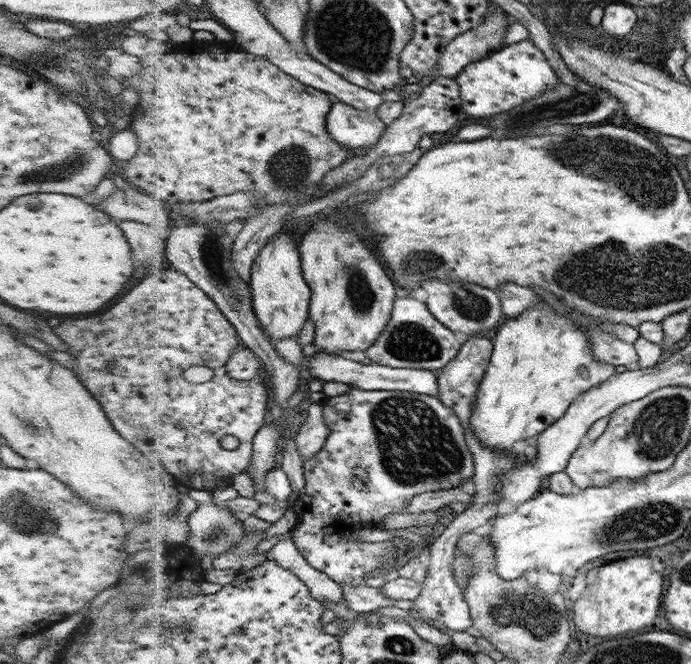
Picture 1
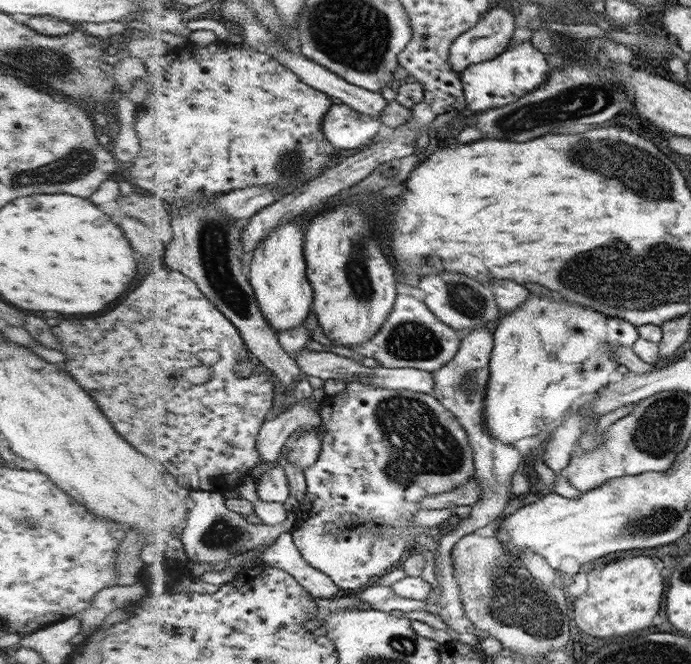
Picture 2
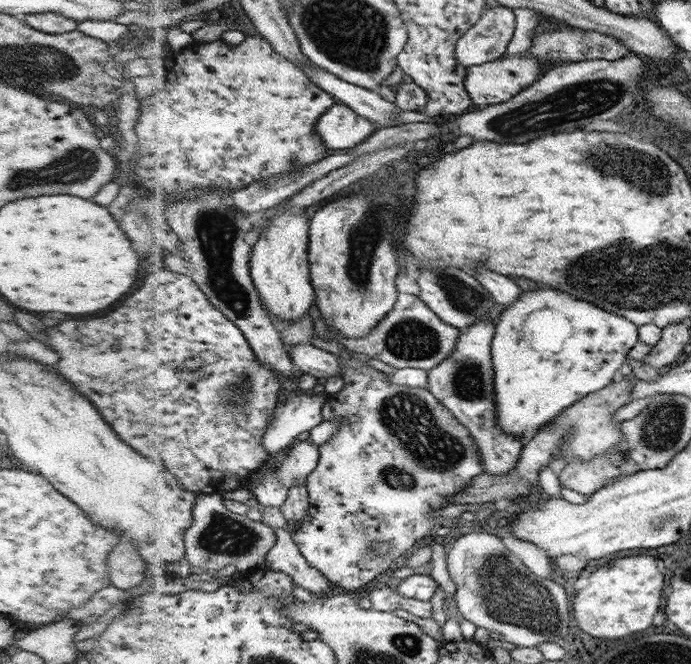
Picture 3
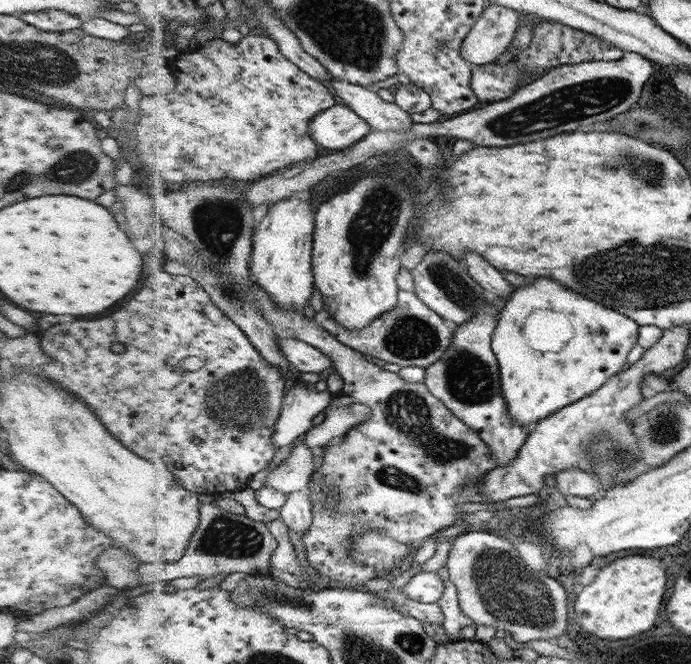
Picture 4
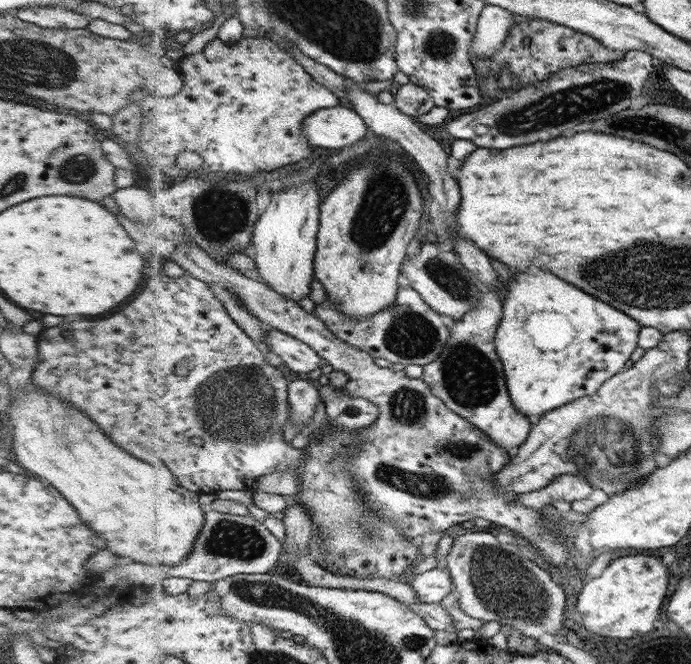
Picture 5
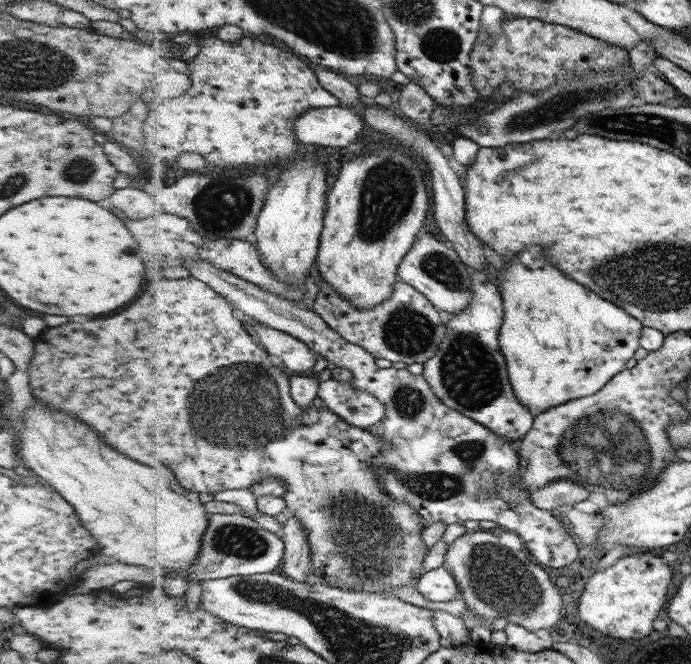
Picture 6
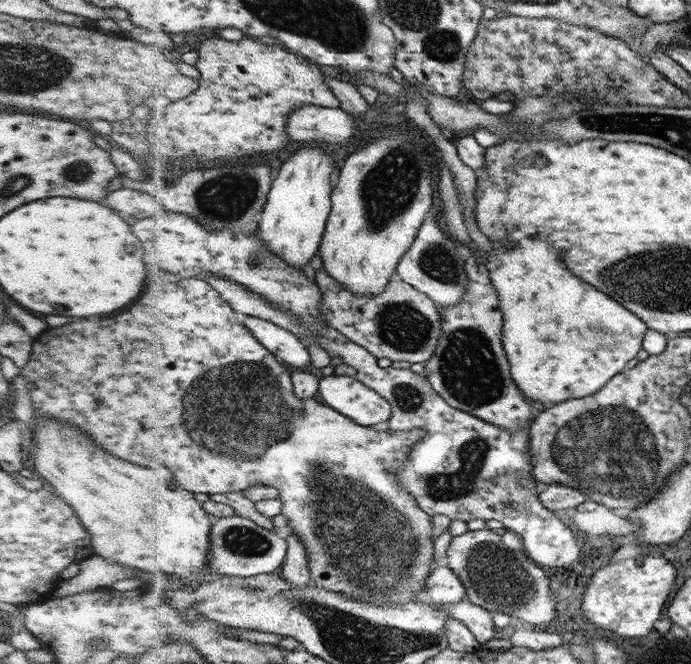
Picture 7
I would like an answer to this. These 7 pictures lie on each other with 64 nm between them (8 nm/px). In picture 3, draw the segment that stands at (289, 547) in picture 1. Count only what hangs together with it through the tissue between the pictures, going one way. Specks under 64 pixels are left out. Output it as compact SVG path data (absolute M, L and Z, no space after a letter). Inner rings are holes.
M289 528L277 529L279 542L268 553L266 568L290 574L300 587L324 595L334 592L334 584L303 555L302 549L295 542L295 536Z

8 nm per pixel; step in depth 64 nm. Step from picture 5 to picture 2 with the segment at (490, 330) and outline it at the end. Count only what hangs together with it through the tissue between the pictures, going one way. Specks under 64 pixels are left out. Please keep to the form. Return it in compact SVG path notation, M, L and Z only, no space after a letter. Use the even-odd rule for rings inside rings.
M476 328L469 330L462 343L459 345L459 352L448 361L446 365L432 372L434 377L433 395L439 399L448 410L452 411L459 422L466 428L471 440L475 458L476 473L474 477L480 480L482 495L480 499L470 505L472 512L466 518L455 518L448 525L441 538L437 538L438 548L436 548L435 579L440 588L430 589L426 602L426 612L436 614L458 633L471 634L475 626L466 617L462 601L460 601L460 589L454 577L452 563L452 549L468 534L475 533L481 528L485 528L490 522L499 518L504 511L505 504L512 497L510 491L512 474L522 467L523 456L520 455L514 444L500 442L488 430L485 421L485 410L487 410L487 390L488 381L491 380L491 350L494 348L494 334L486 328Z

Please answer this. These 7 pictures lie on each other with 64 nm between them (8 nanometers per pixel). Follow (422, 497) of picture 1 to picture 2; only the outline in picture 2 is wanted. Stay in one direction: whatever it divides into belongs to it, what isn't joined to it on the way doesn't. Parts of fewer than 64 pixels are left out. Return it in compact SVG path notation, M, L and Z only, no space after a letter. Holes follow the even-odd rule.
M473 477L466 485L459 486L450 492L428 495L422 499L420 508L424 510L442 510L458 506L470 506L482 495L480 480Z

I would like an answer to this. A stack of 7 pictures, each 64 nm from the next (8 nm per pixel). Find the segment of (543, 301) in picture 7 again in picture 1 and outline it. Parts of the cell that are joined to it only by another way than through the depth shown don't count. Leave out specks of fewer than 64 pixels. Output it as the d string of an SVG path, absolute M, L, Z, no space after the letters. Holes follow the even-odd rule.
M542 302L536 307L524 310L519 317L506 318L503 324L497 328L494 337L494 352L491 354L487 372L484 373L484 380L480 381L475 412L472 412L470 420L470 430L490 450L513 452L512 448L518 440L524 440L544 432L544 429L560 420L560 417L567 413L567 410L571 408L572 401L588 389L592 389L592 386L607 381L615 373L614 366L599 362L592 354L592 331L610 333L627 343L635 343L641 337L639 330L636 327L628 326L628 324L610 324L610 322L600 324L576 310L573 310L570 315L571 319Z

